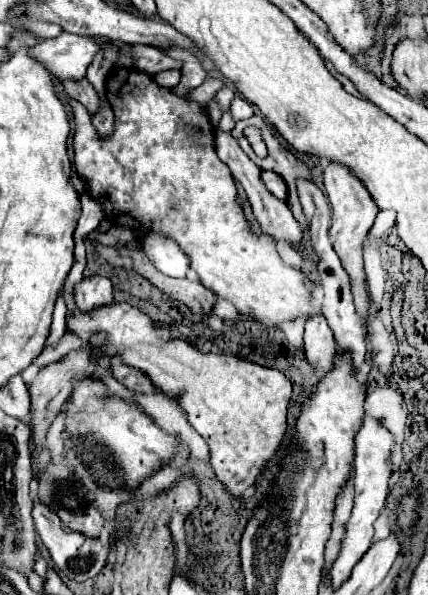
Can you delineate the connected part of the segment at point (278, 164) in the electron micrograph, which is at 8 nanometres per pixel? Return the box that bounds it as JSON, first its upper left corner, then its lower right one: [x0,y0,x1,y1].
[233,115,315,221]

